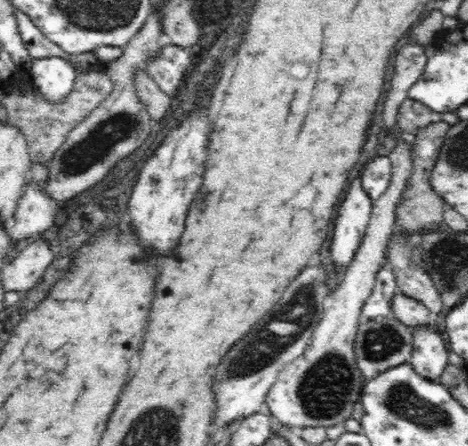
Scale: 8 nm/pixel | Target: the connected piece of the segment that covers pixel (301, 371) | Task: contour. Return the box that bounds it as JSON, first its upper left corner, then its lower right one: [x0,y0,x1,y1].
[266,136,415,426]

